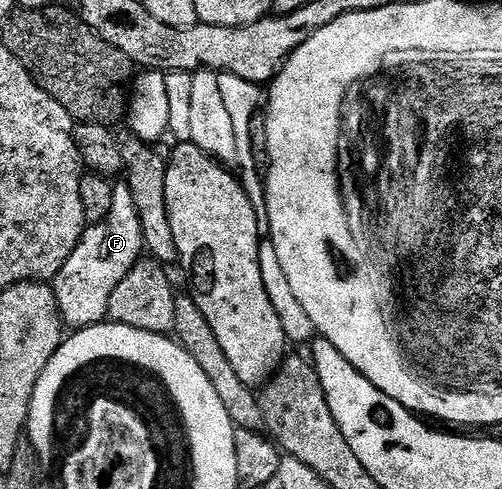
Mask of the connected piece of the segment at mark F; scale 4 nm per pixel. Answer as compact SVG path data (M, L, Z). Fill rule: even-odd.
M125 182L115 183L112 210L108 212L108 218L87 227L82 241L78 243L76 250L72 250L68 262L64 262L60 274L52 281L63 321L74 330L103 323L109 317L116 286L120 286L120 282L124 282L126 275L143 259L145 247L140 214L136 214L132 190Z

